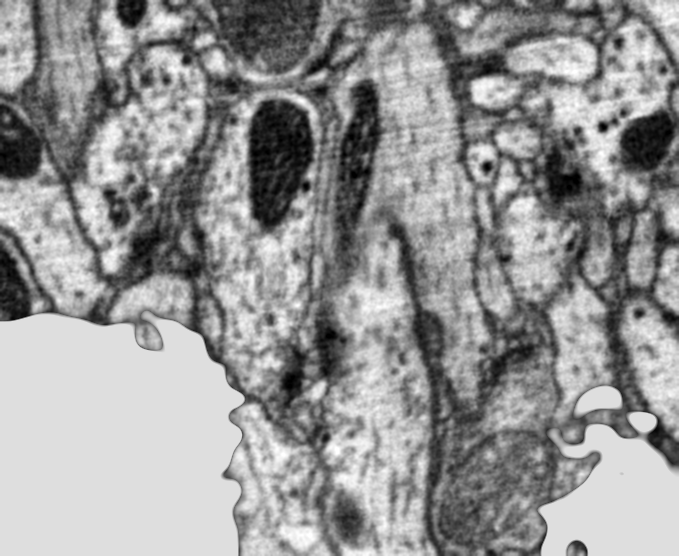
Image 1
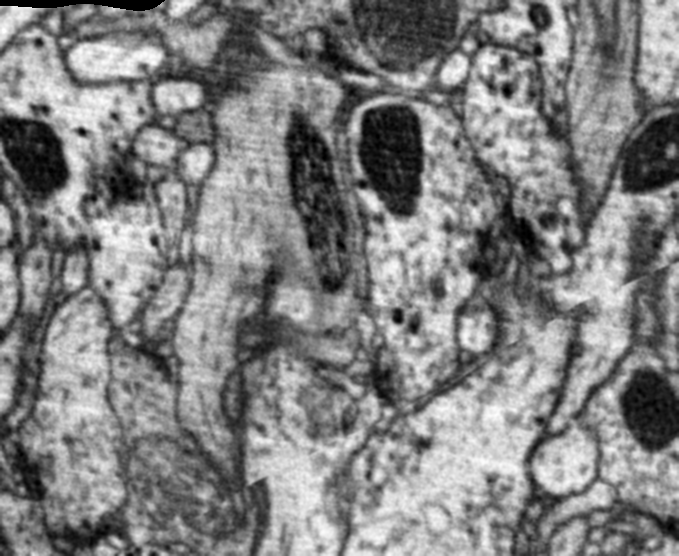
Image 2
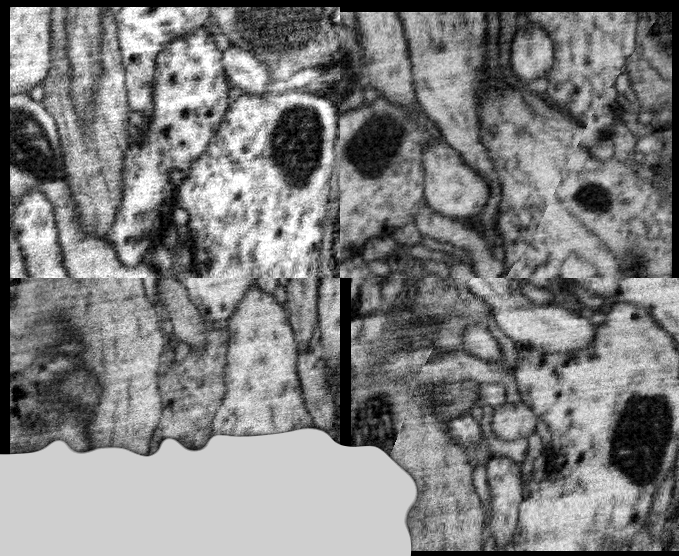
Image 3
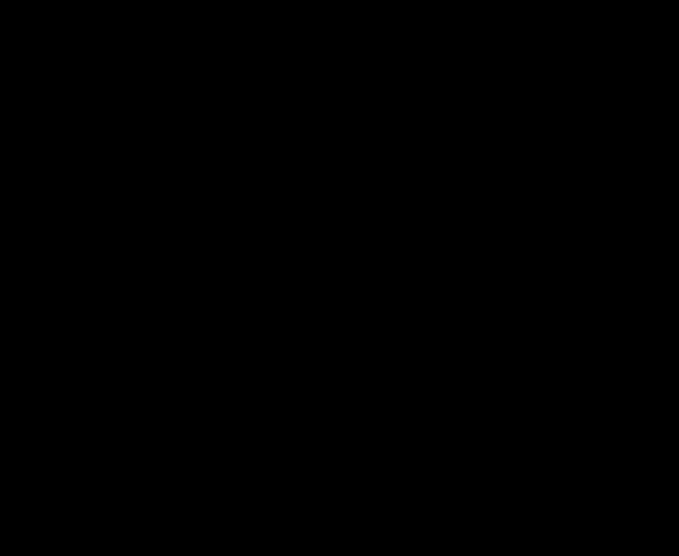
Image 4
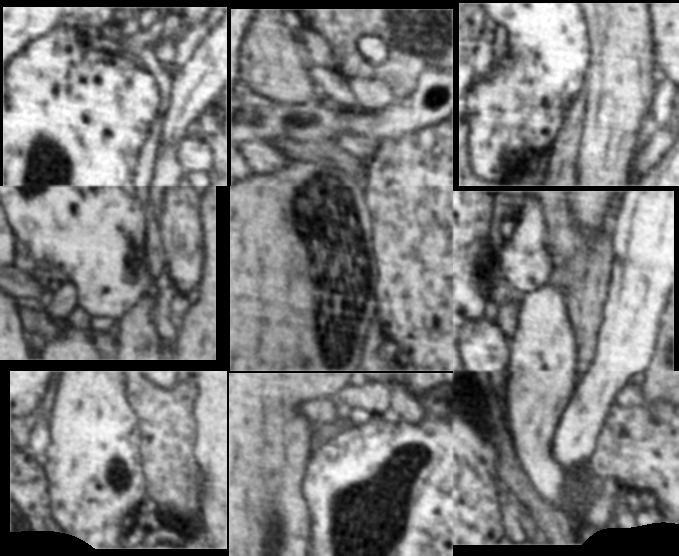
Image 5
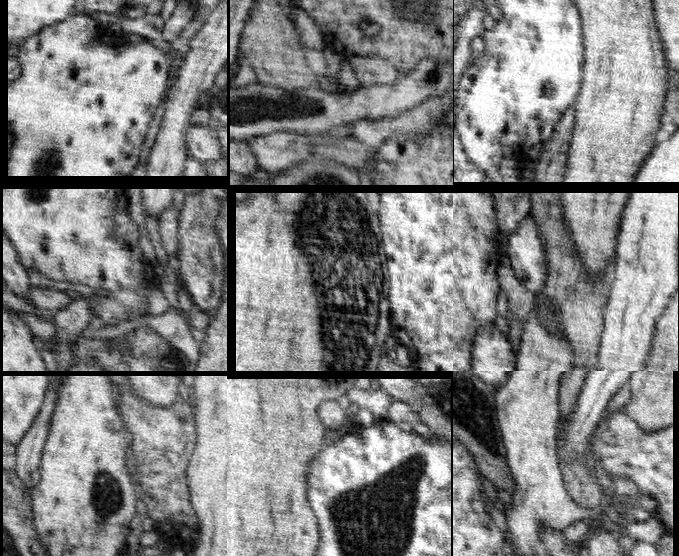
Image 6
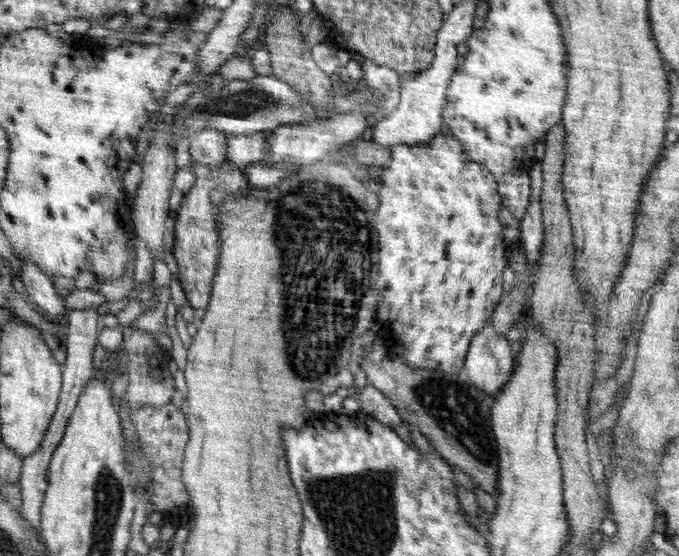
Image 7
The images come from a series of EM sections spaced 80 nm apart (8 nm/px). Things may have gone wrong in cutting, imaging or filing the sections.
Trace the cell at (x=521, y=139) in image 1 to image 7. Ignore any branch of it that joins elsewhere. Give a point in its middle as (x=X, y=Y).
(x=207, y=147)

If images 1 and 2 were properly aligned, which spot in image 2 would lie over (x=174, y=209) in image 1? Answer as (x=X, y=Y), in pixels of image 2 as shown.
(x=498, y=209)

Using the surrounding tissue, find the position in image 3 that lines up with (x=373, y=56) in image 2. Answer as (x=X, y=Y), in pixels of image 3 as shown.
(x=311, y=49)

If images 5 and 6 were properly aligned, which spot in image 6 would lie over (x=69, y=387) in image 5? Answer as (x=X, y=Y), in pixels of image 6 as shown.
(x=61, y=398)

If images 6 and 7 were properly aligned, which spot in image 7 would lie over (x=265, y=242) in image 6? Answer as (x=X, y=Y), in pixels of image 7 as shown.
(x=243, y=231)

